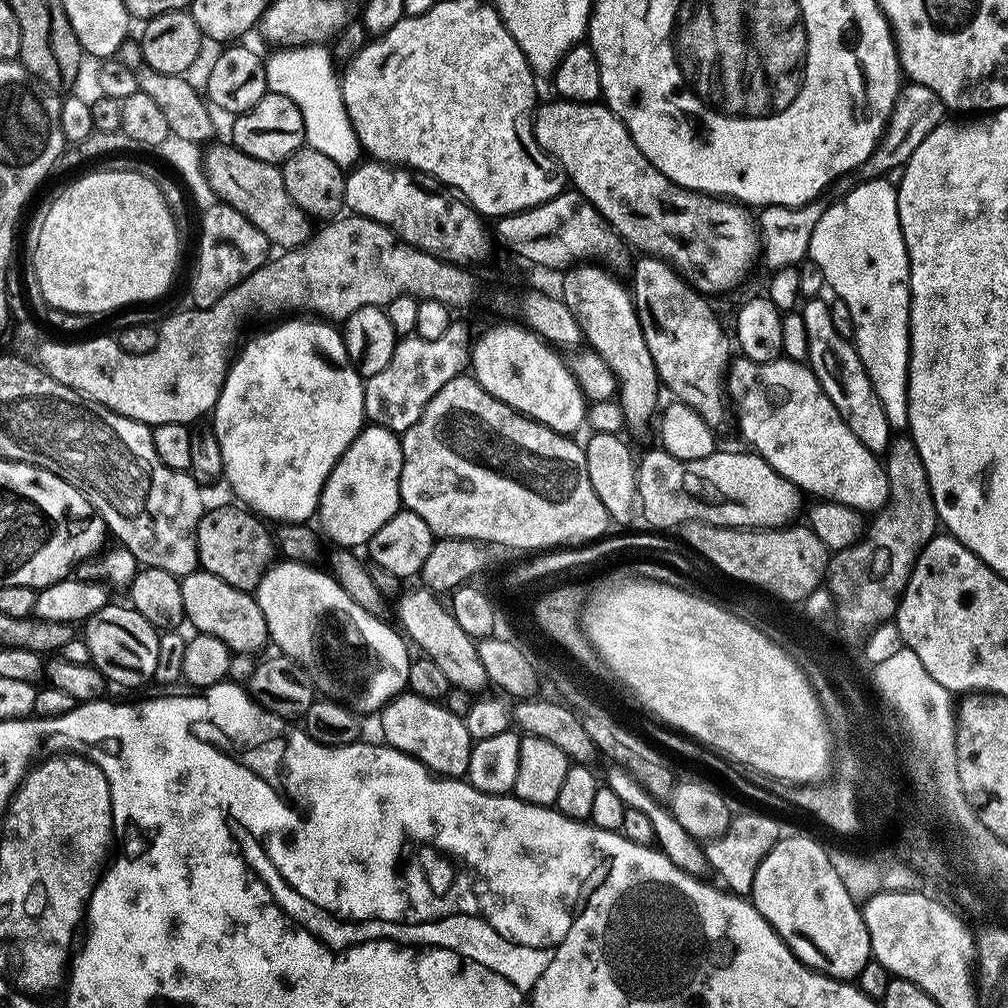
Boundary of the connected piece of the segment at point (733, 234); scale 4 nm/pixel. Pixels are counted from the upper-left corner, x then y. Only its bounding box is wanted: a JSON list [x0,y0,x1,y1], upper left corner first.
[534,98,762,294]

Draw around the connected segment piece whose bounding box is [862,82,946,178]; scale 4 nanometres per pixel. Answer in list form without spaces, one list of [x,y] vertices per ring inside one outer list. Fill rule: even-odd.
[[[905,83],[892,106],[892,116],[886,121],[884,135],[881,136],[870,158],[864,164],[863,175],[868,178],[884,178],[892,174],[888,172],[895,173],[903,169],[908,163],[910,154],[914,154],[914,150],[922,146],[922,138],[926,138],[930,130],[943,124],[945,119],[945,106],[938,98],[938,94],[934,94],[934,90],[926,90],[926,86],[921,84]]]

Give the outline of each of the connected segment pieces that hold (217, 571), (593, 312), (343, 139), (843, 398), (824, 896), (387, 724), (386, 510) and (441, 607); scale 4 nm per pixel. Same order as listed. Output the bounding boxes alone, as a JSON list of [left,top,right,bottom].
[[196,504,278,593],[562,266,662,432],[264,46,361,170],[802,298,894,454],[750,836,873,982],[378,691,473,778],[318,426,403,549],[396,586,489,694]]

